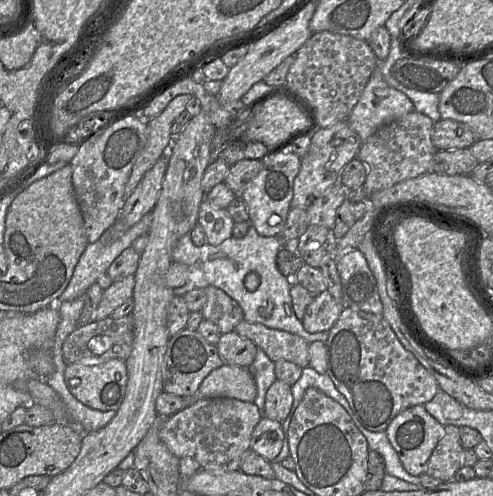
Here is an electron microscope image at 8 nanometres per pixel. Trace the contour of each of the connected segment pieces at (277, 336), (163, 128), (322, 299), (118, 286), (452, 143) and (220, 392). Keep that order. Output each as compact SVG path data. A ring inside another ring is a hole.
M245 320L236 326L235 332L254 342L273 362L285 360L302 368L309 366L309 344L296 334L268 328L260 323L249 323Z
M190 94L178 95L177 97L175 97L170 101L170 103L167 105L167 107L164 109L164 111L160 115L154 117L153 119L147 122L147 127L148 127L147 142L129 175L128 181L125 186L125 192L124 192L125 199L127 199L133 193L133 191L135 190L135 188L137 187L137 185L145 175L145 173L154 166L154 164L157 162L157 160L161 156L167 157L167 159L169 160L169 157L172 153L171 126L174 120L183 111L186 110L186 106L188 102L191 100L191 98L192 96Z
M328 290L317 295L307 307L302 325L309 333L330 331L344 307Z
M129 275L103 290L97 308L89 315L88 323L103 320L112 315L113 311L128 299L132 299L135 285L134 275Z
M441 118L433 125L432 142L437 150L470 148L476 137L464 123Z
M224 363L205 377L197 395L201 398L235 398L253 402L257 386L250 368Z

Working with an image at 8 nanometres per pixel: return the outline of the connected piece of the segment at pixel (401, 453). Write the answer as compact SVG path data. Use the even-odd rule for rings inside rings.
M415 405L401 411L385 432L406 471L413 476L420 476L426 472L431 454L444 436L445 426L430 415L424 405Z

